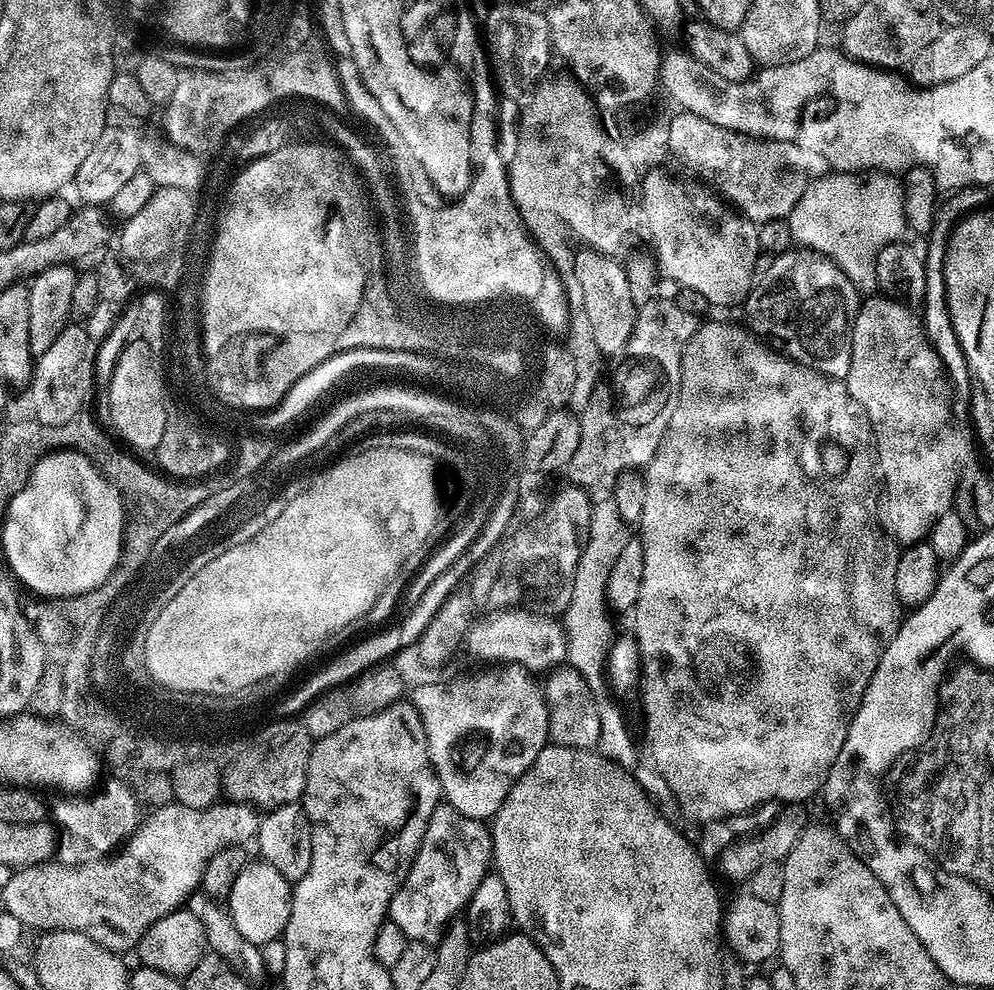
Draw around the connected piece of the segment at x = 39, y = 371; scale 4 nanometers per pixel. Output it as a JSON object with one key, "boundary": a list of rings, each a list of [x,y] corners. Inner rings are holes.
{"boundary":[[[72,322],[62,330],[62,334],[58,334],[58,338],[54,338],[46,354],[35,357],[30,381],[31,415],[35,419],[43,424],[58,425],[70,422],[70,418],[79,416],[85,411],[84,403],[87,402],[88,395],[93,395],[94,392],[94,365],[98,360],[96,350],[97,345],[92,342],[86,328]]]}

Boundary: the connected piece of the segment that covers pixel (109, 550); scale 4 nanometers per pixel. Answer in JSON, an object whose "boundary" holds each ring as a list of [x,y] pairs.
{"boundary":[[[64,449],[60,452],[51,452],[40,459],[32,468],[32,472],[28,476],[27,482],[22,485],[20,492],[14,494],[6,507],[8,508],[2,526],[2,548],[4,550],[4,556],[9,564],[7,567],[18,582],[20,580],[26,587],[40,596],[67,600],[74,592],[85,594],[89,591],[93,591],[101,586],[100,580],[108,574],[110,566],[114,564],[116,552],[119,552],[120,549],[123,548],[124,532],[122,529],[116,528],[116,526],[123,521],[124,502],[120,496],[120,492],[113,487],[111,481],[108,481],[101,475],[97,466],[93,464],[88,456],[82,455],[75,449]]]}

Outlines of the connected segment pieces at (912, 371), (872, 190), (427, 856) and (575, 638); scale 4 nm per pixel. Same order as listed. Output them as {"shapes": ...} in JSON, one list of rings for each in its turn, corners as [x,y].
{"shapes":[[[[883,294],[869,295],[867,299],[865,299],[863,303],[861,303],[860,309],[858,310],[858,314],[856,315],[856,321],[854,322],[854,326],[852,327],[852,357],[850,358],[850,370],[848,371],[848,379],[846,381],[848,385],[848,393],[852,395],[853,401],[857,409],[859,409],[859,411],[862,413],[864,417],[866,417],[866,419],[868,419],[868,424],[872,428],[874,443],[876,445],[876,462],[878,465],[878,472],[879,475],[881,474],[884,475],[885,500],[884,500],[884,520],[882,516],[882,524],[883,527],[886,529],[887,535],[891,537],[891,539],[895,541],[897,545],[900,546],[907,546],[909,544],[921,543],[921,541],[923,541],[925,537],[927,537],[929,533],[931,533],[932,523],[934,523],[938,519],[938,517],[940,517],[942,514],[946,514],[953,507],[956,498],[956,483],[958,482],[958,478],[960,477],[961,467],[967,465],[970,460],[970,457],[968,457],[968,440],[966,437],[963,436],[962,433],[960,433],[960,428],[958,425],[956,425],[956,420],[958,420],[957,413],[952,411],[952,401],[950,399],[950,385],[946,379],[946,373],[940,363],[940,360],[938,359],[938,357],[936,357],[936,352],[932,349],[932,345],[928,343],[927,336],[924,335],[921,317],[917,315],[917,313],[915,316],[915,314],[912,312],[915,311],[913,311],[913,309],[909,307],[909,305],[899,304],[897,300],[890,300],[888,299],[887,296]]],[[[879,170],[871,172],[832,172],[828,176],[813,179],[806,186],[802,198],[790,210],[786,217],[793,241],[799,247],[810,248],[828,256],[854,282],[861,293],[872,294],[877,291],[876,259],[878,250],[890,242],[901,239],[909,231],[908,218],[904,213],[904,188],[895,175],[885,174]]],[[[441,802],[434,814],[430,814],[426,834],[402,886],[390,902],[387,919],[401,928],[409,941],[417,940],[434,946],[442,938],[449,922],[467,907],[482,878],[490,875],[493,864],[489,825],[459,813],[447,802]]],[[[612,499],[595,501],[592,505],[592,521],[582,544],[580,561],[576,564],[576,576],[572,579],[571,589],[566,597],[568,609],[562,615],[562,623],[568,633],[567,663],[586,678],[590,690],[597,694],[603,694],[608,688],[603,672],[606,672],[606,665],[614,648],[613,613],[606,594],[606,578],[610,578],[610,570],[628,539],[629,525],[618,514],[618,506],[614,506]]]]}

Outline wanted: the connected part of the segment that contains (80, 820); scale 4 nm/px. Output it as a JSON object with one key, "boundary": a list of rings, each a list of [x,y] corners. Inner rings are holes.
{"boundary":[[[108,780],[93,796],[90,794],[64,794],[56,805],[51,805],[51,815],[56,815],[55,823],[65,828],[76,840],[89,844],[96,854],[112,854],[128,840],[142,823],[141,801],[137,793],[132,793],[128,784],[120,780]]]}

